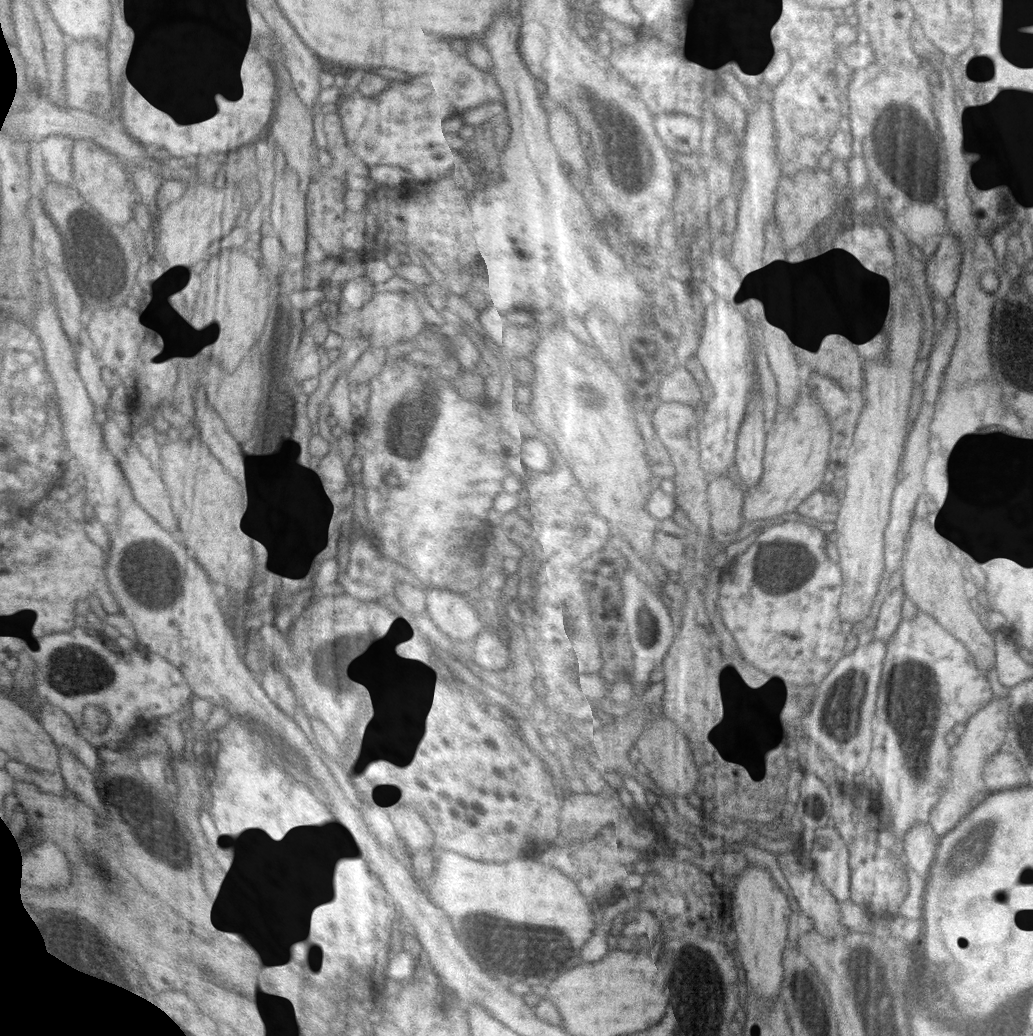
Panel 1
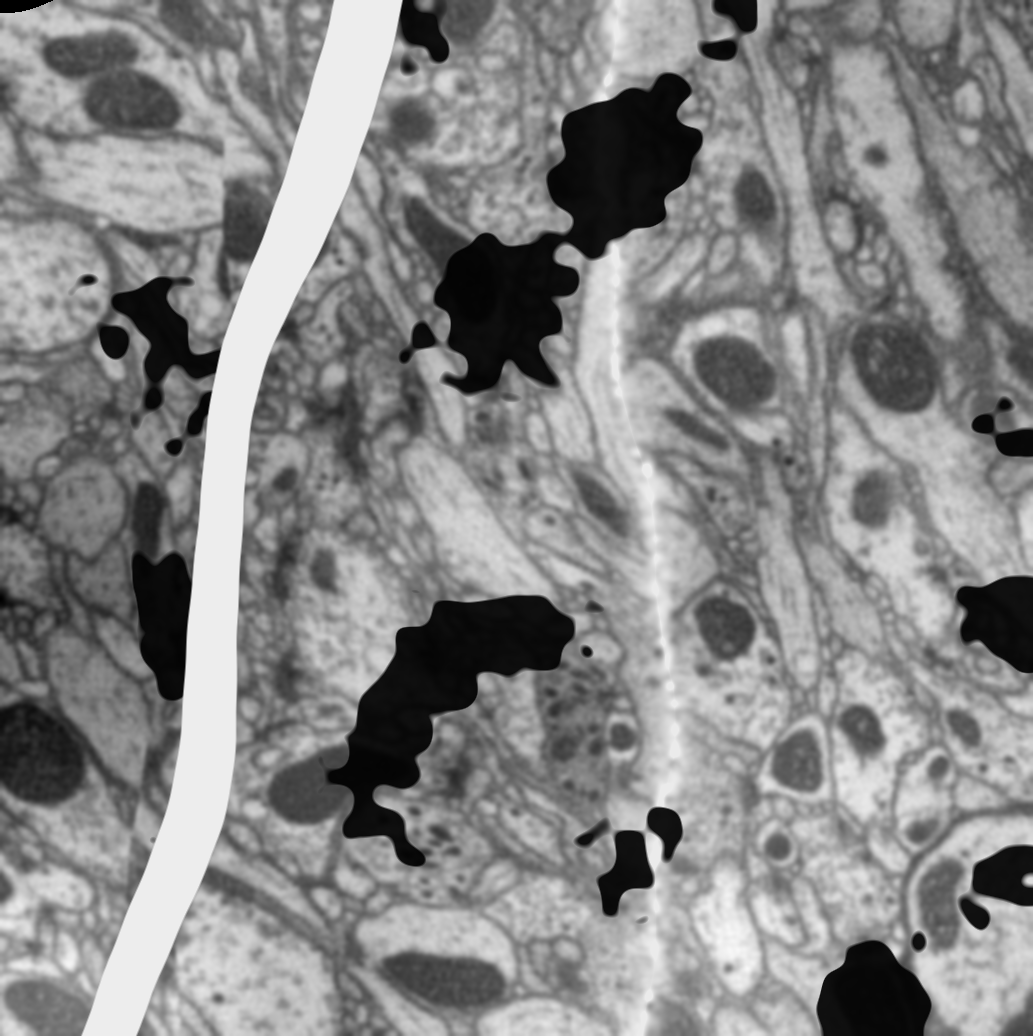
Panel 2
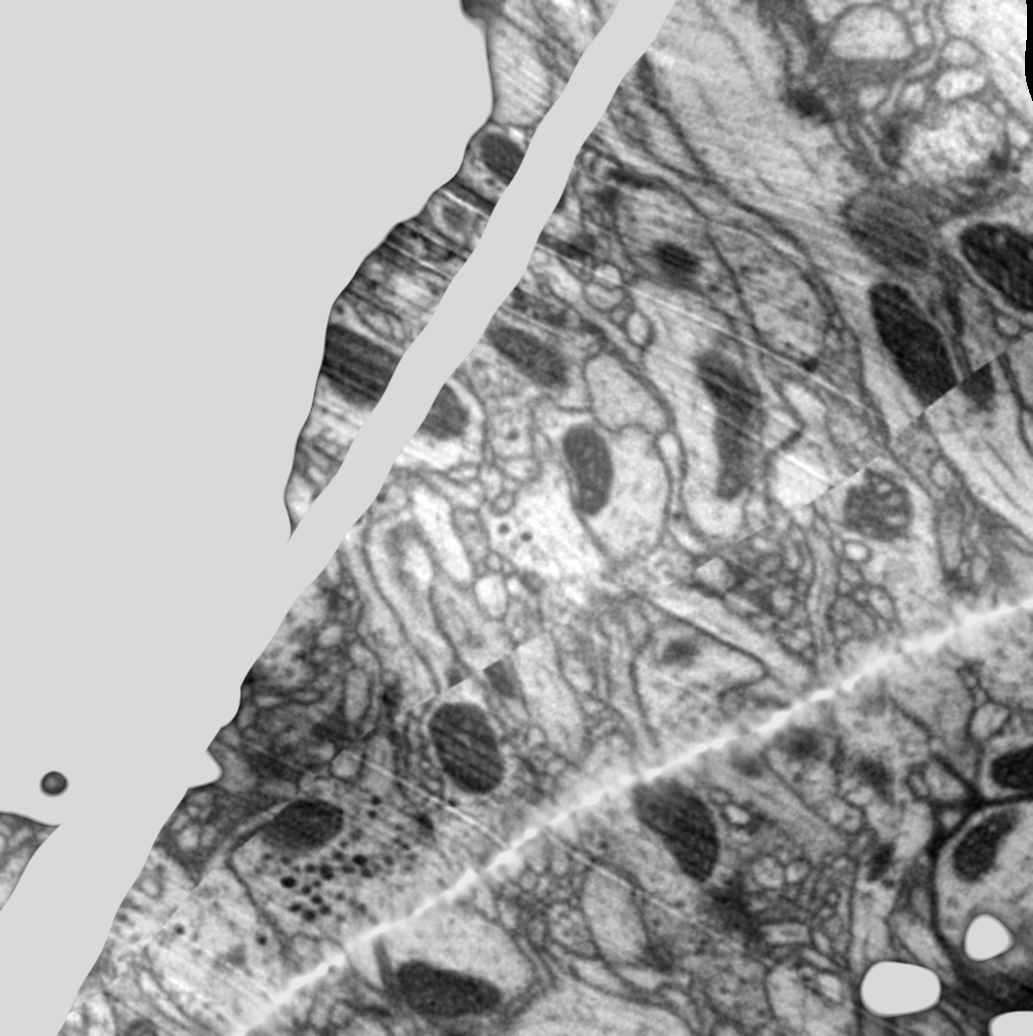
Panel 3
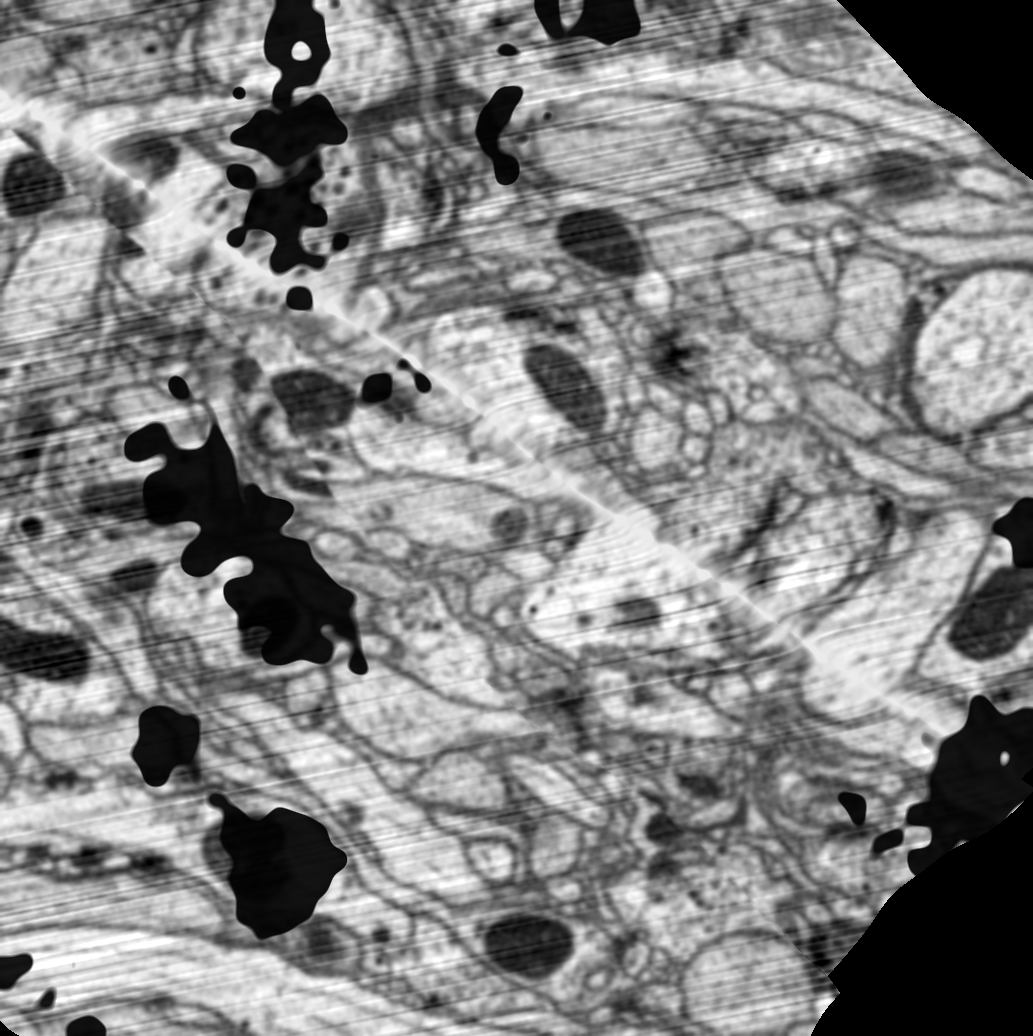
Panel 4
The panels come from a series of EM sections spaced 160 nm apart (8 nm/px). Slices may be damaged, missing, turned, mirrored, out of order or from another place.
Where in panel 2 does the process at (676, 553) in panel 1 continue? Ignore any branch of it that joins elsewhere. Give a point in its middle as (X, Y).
(599, 647)

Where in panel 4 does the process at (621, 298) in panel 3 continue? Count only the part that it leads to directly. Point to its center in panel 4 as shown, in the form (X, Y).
(555, 846)

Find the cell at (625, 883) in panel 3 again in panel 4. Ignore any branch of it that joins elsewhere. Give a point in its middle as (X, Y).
(144, 411)

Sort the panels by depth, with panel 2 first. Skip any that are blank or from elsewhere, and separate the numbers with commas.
2, 1, 4, 3

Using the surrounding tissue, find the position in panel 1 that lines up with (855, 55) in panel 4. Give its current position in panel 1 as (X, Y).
(7, 358)

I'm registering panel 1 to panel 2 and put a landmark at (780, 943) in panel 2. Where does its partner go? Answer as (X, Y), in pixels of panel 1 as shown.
(800, 903)

